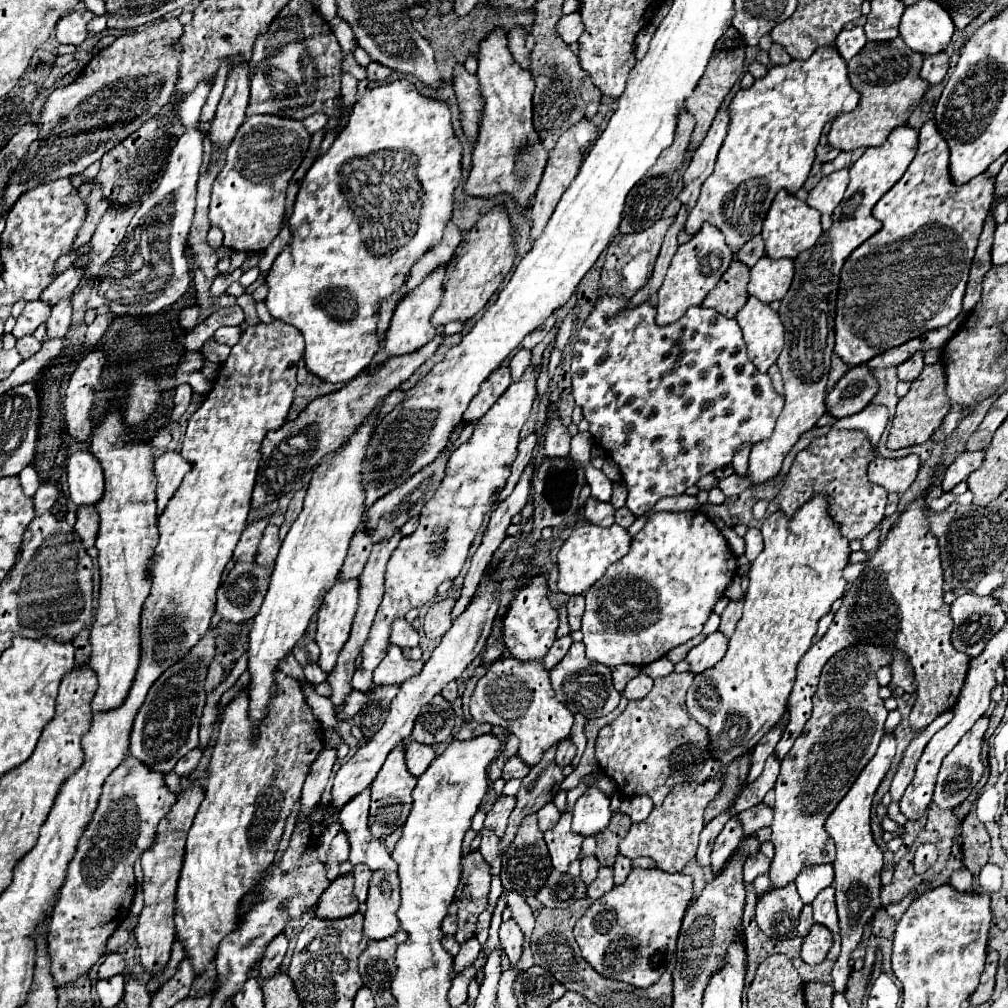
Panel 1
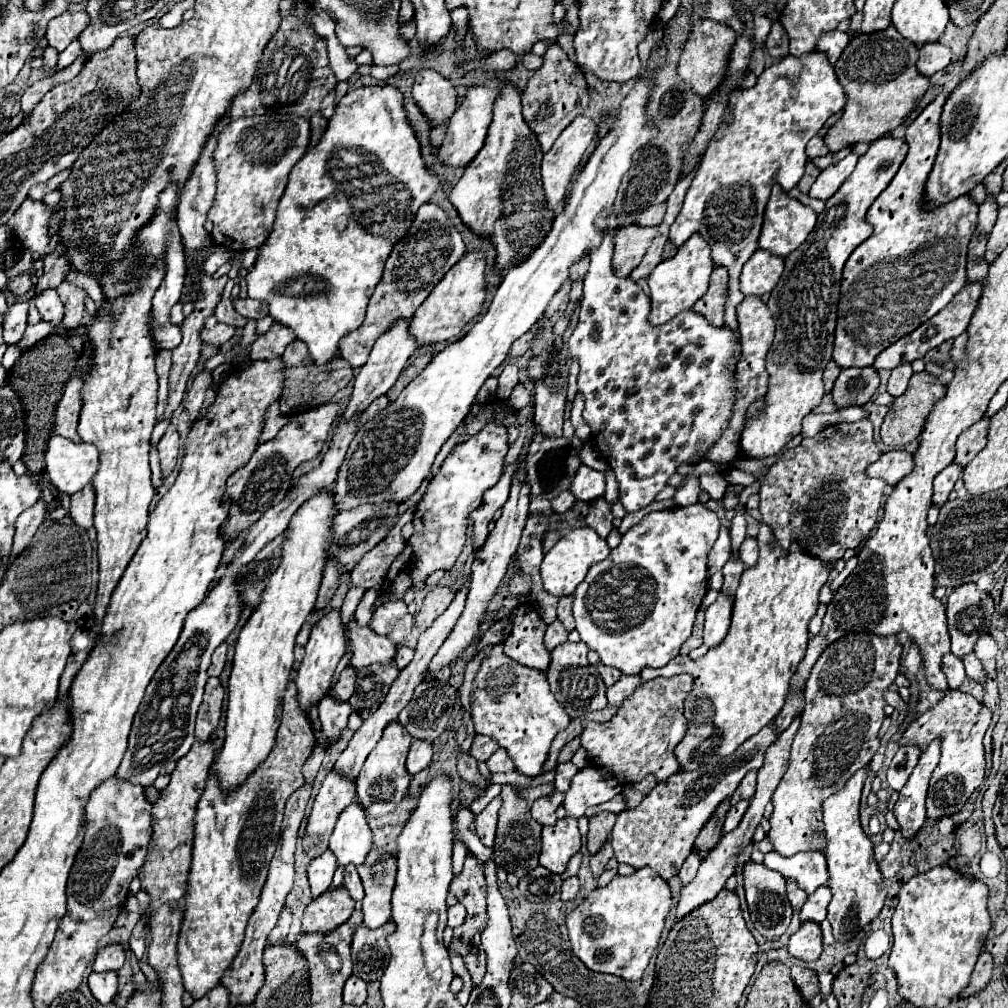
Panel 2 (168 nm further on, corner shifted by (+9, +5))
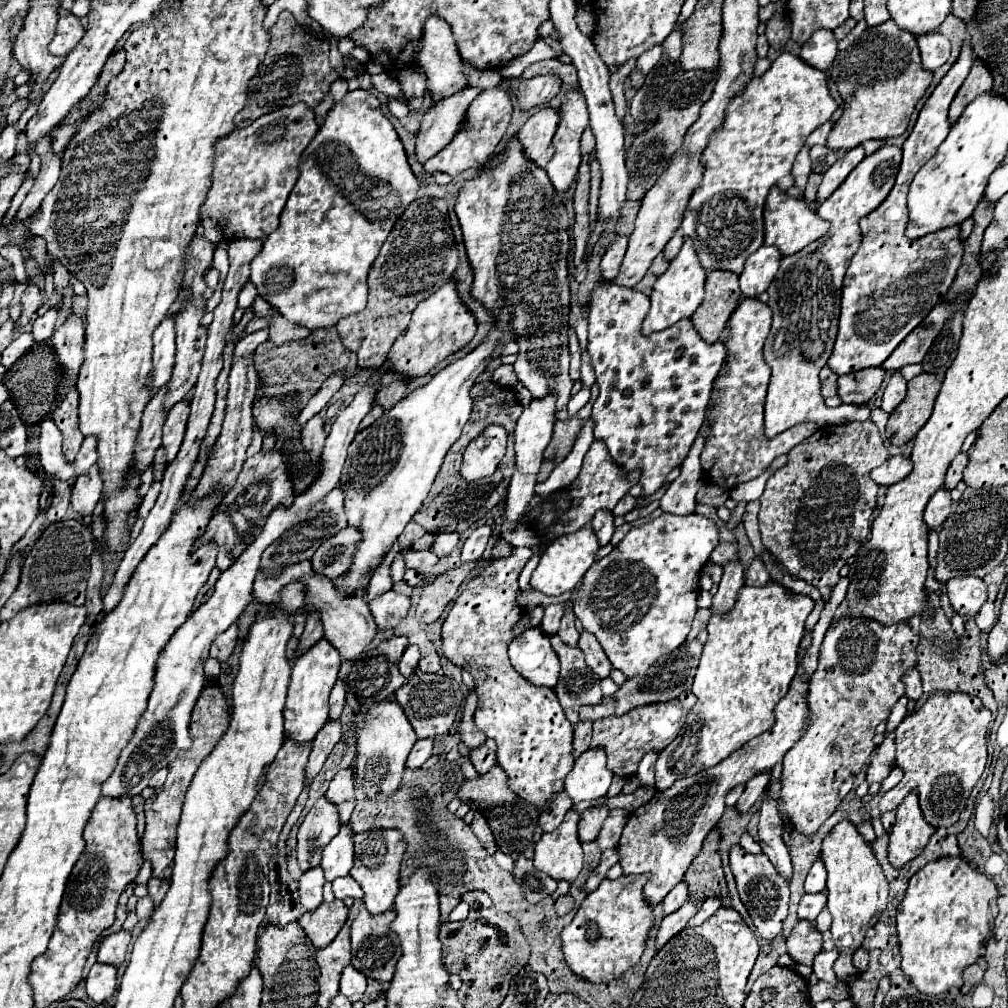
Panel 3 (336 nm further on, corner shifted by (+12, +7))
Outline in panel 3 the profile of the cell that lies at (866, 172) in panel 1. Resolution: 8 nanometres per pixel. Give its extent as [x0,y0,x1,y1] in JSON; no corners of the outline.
[764,144,902,438]

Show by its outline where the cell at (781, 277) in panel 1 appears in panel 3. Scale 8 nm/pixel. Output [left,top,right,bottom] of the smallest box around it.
[740,246,782,296]

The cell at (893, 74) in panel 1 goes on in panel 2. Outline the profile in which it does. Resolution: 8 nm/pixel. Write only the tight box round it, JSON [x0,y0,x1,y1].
[825,26,929,152]

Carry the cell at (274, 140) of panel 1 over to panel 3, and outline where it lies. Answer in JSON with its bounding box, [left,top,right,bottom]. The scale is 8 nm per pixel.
[200,104,318,240]

